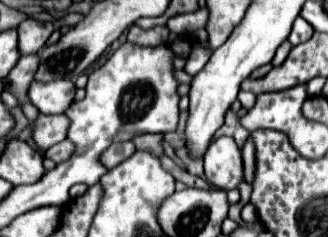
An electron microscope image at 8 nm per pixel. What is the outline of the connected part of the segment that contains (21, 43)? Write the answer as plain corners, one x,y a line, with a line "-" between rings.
24,20
16,30
18,30
18,52
22,56
28,56
28,54
36,54
48,40
48,36
56,30
56,28
62,28
62,20
50,24
50,22
44,22
40,24
38,20

